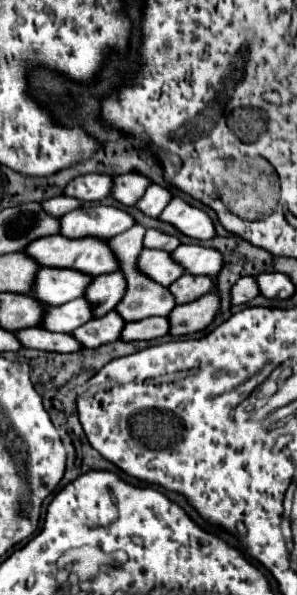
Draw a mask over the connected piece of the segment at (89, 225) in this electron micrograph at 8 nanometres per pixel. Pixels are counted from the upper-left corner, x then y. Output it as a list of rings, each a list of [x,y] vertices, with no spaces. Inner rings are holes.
[[[100,204],[72,210],[70,214],[64,214],[60,222],[62,230],[58,234],[66,238],[86,238],[86,234],[94,234],[94,238],[110,240],[112,236],[134,226],[132,216],[128,216],[124,210]]]

